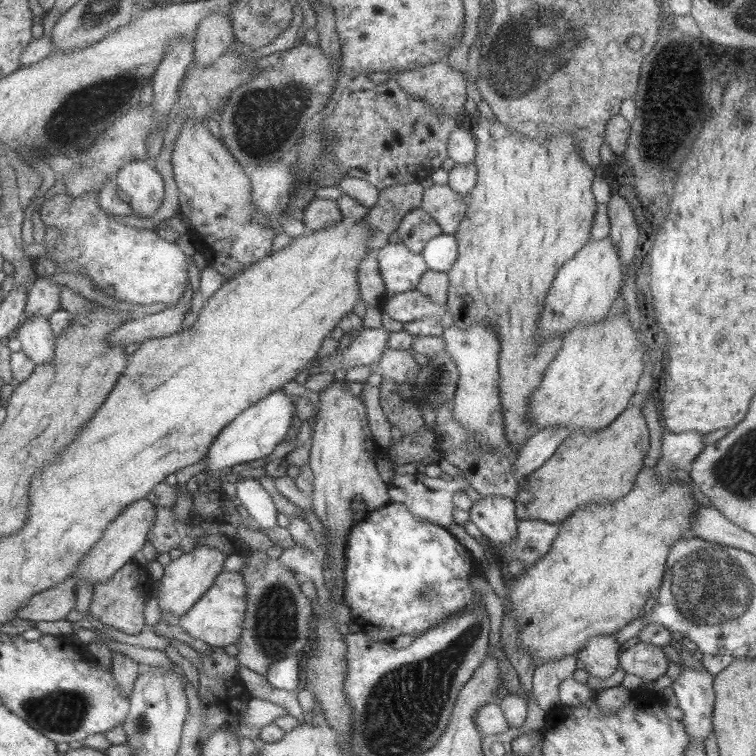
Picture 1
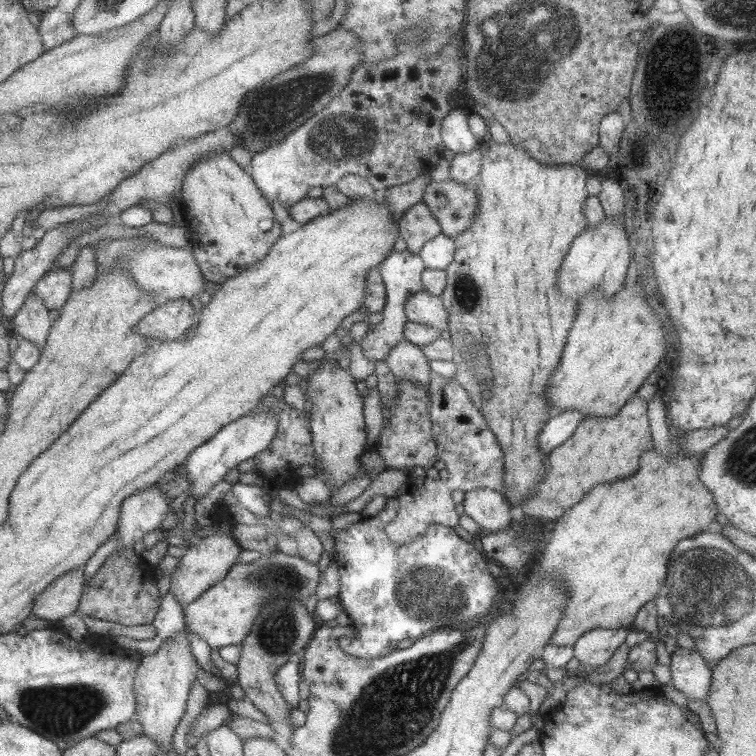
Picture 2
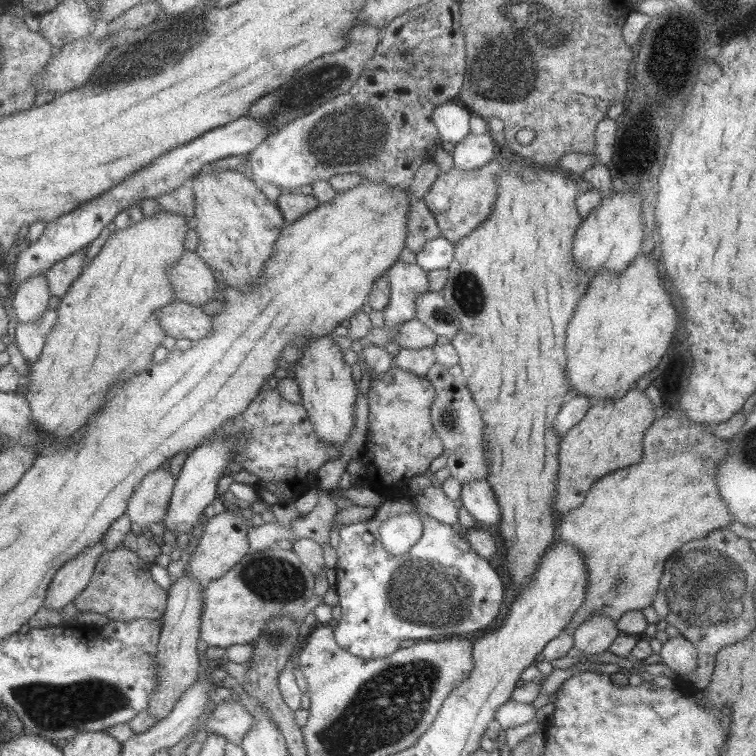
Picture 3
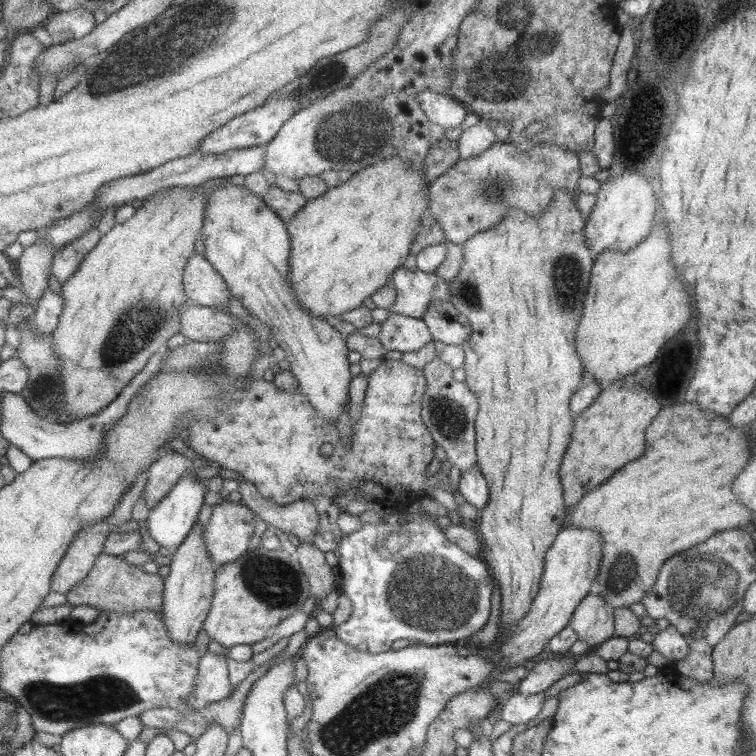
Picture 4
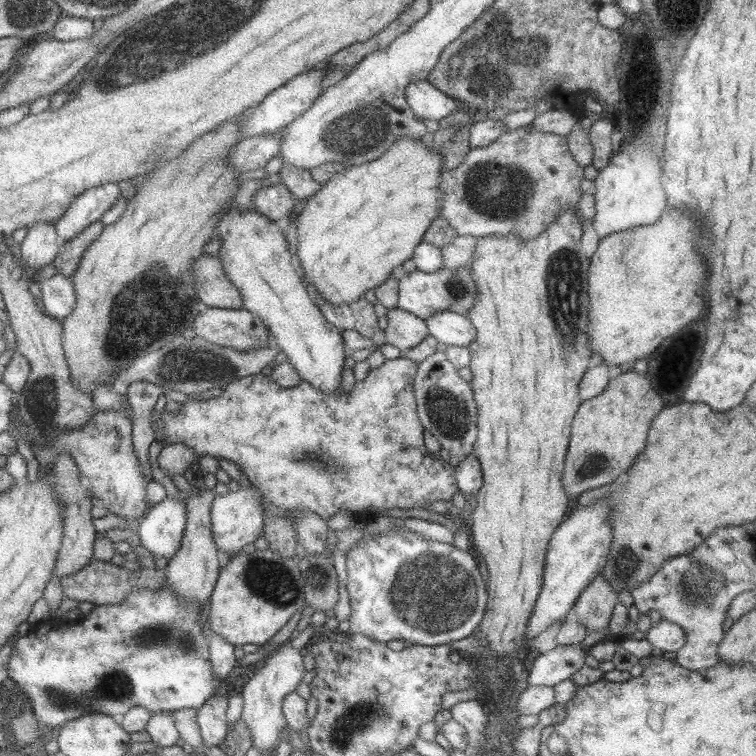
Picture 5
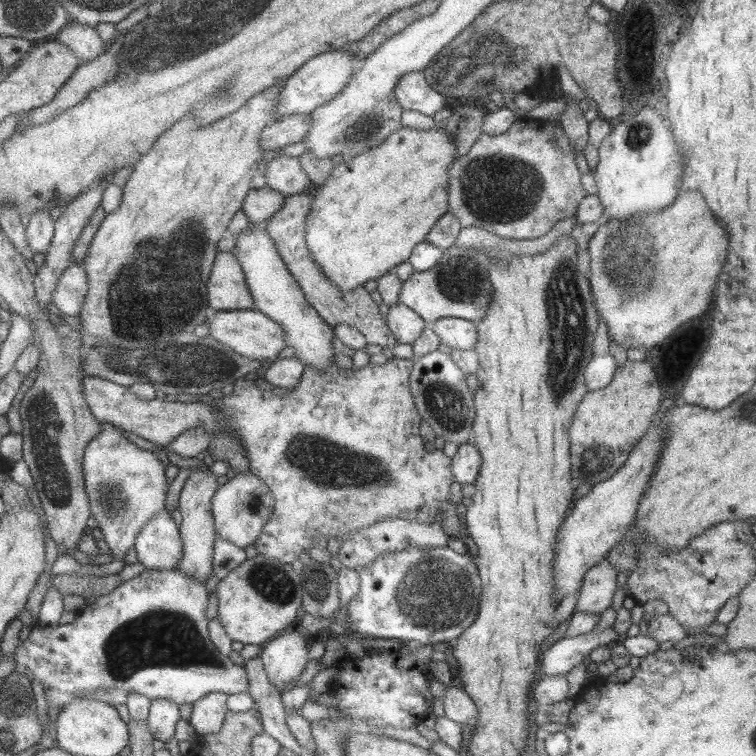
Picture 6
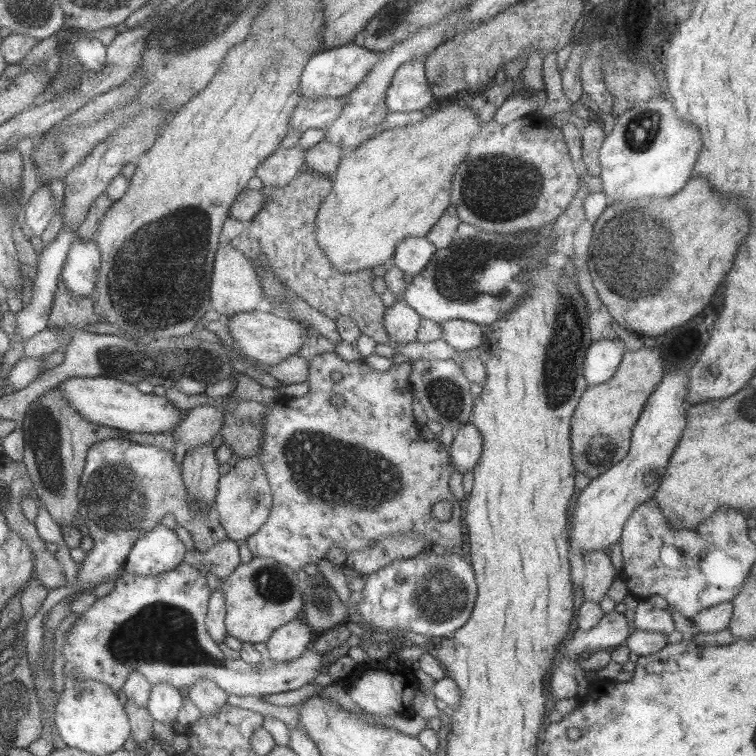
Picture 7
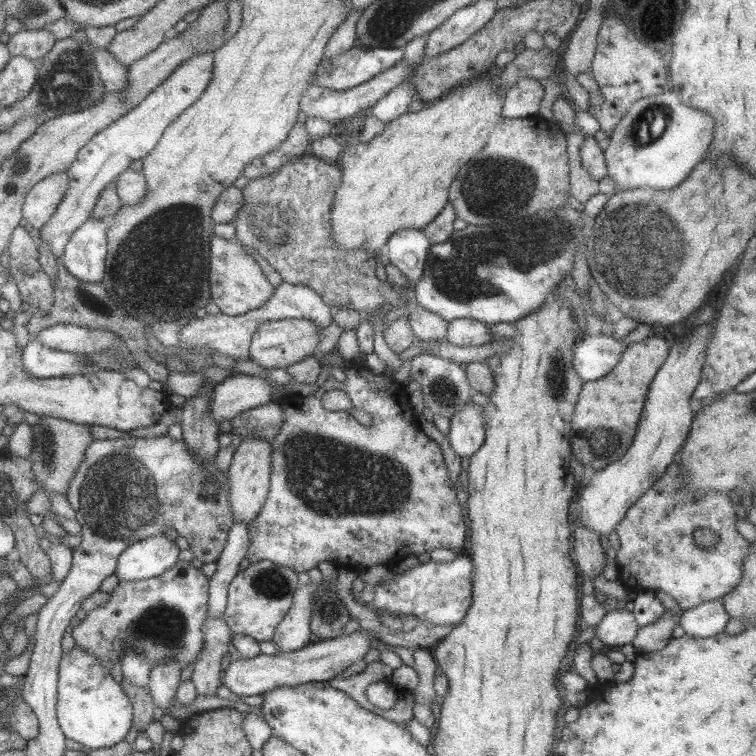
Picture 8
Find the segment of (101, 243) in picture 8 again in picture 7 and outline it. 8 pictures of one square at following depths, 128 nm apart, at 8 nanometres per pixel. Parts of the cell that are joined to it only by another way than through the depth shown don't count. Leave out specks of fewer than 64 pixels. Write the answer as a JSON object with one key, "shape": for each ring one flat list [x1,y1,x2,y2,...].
{"shape":[[77,234,60,272,60,280,73,297,91,297,99,272,100,257,93,240,81,241]]}

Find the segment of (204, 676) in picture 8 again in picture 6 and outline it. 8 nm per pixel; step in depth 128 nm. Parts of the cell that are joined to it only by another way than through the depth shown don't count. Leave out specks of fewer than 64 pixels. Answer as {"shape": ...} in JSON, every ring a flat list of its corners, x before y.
{"shape":[[209,692,191,705,192,712,188,722,197,736,201,737,221,730,224,716,228,712,227,697,221,692]]}

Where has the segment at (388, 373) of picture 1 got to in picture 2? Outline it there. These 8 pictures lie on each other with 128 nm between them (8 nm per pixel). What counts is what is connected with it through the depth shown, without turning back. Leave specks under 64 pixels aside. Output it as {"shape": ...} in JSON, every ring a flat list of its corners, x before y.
{"shape":[[403,338,394,348,391,348,384,362,396,379,405,378,416,381,429,392,428,387,431,376,428,366,429,360,425,358,418,346,407,342]]}

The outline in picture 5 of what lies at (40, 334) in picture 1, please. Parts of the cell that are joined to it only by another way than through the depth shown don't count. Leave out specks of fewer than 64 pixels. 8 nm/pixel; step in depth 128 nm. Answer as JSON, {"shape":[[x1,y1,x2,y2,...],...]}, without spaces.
{"shape":[[38,223,27,229,27,234,19,246,19,262,31,279,35,280,38,270,52,264,59,247,53,223]]}

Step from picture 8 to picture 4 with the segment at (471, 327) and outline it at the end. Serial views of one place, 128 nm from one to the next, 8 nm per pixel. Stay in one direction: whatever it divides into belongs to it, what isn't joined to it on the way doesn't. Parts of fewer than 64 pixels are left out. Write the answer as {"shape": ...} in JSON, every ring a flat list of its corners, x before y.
{"shape":[[437,300,429,303,420,319,431,333,432,340,440,340,445,345,460,346,471,332,468,320,450,302]]}

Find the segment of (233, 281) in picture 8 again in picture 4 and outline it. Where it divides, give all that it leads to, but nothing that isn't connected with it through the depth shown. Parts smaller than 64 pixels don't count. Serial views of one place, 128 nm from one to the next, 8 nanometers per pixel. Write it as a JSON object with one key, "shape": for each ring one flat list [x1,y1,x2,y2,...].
{"shape":[[193,254,182,273,182,288,187,304,199,306,227,306,230,293,221,276,202,256]]}

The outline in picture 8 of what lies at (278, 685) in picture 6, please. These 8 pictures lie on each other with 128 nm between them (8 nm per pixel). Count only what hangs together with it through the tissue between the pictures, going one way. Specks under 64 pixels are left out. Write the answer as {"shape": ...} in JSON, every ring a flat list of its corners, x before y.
{"shape":[[332,561,317,563,316,567,320,570,323,581,318,584,308,582,295,589,293,604,289,606,271,637,280,652,299,650,314,640,310,631,313,593,325,587,331,588,331,583,337,575,336,566]]}

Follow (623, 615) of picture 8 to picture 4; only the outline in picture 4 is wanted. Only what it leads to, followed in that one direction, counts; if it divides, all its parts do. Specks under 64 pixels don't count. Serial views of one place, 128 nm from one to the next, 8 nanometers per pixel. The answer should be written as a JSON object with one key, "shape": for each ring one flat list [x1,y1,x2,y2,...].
{"shape":[[570,651,563,654,552,654,549,658,542,659,534,664,526,676,517,684,517,694,530,696,543,693,562,676,567,674,577,656]]}

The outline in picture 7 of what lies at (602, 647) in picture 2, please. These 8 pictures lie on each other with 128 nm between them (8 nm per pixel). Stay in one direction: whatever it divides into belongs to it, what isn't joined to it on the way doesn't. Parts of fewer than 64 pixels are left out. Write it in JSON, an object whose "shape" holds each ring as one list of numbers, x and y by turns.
{"shape":[[595,548,581,555,585,574,581,582,584,599,598,603,607,594,617,572,603,549]]}

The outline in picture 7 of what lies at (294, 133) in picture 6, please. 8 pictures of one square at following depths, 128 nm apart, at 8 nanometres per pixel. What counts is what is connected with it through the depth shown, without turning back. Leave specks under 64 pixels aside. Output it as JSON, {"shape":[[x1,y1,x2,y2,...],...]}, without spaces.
{"shape":[[299,98,291,117,289,132,305,132,309,128,323,129,337,119,343,107,343,98]]}

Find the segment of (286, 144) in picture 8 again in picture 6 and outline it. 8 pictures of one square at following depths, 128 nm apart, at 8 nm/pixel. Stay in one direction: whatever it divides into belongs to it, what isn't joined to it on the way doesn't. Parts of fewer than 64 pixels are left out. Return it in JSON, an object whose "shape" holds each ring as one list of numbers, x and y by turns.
{"shape":[[277,156,265,164,263,176,267,187,282,195,297,194,314,188,300,166,298,157]]}

